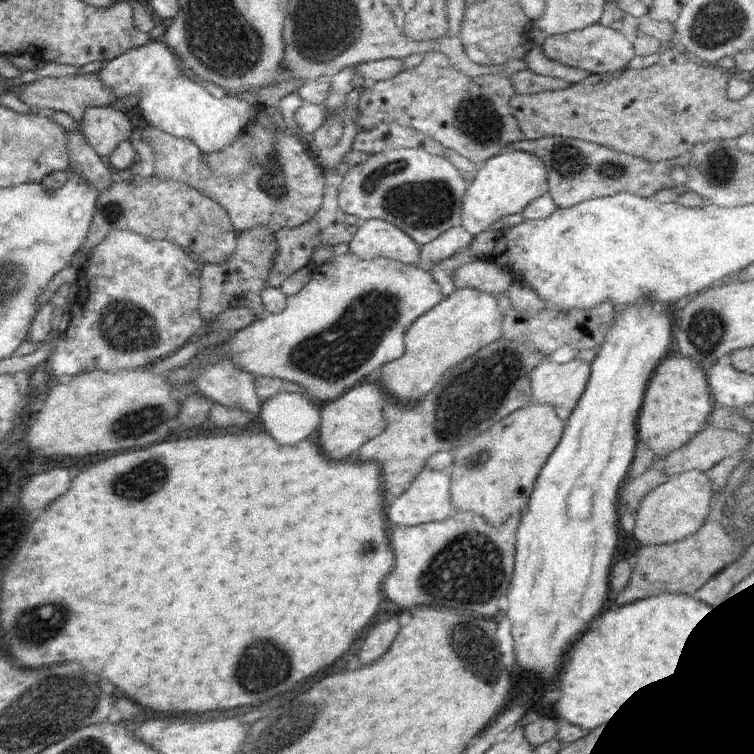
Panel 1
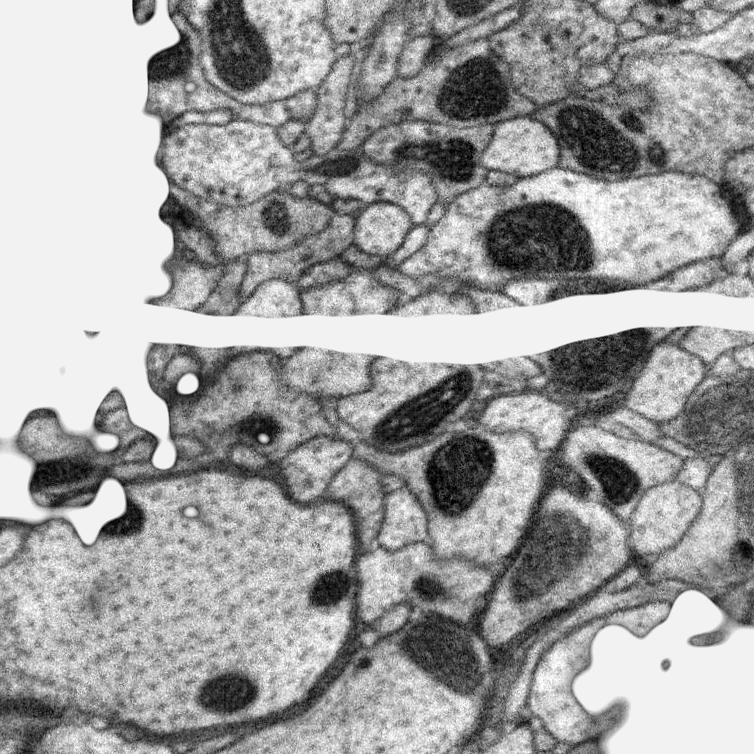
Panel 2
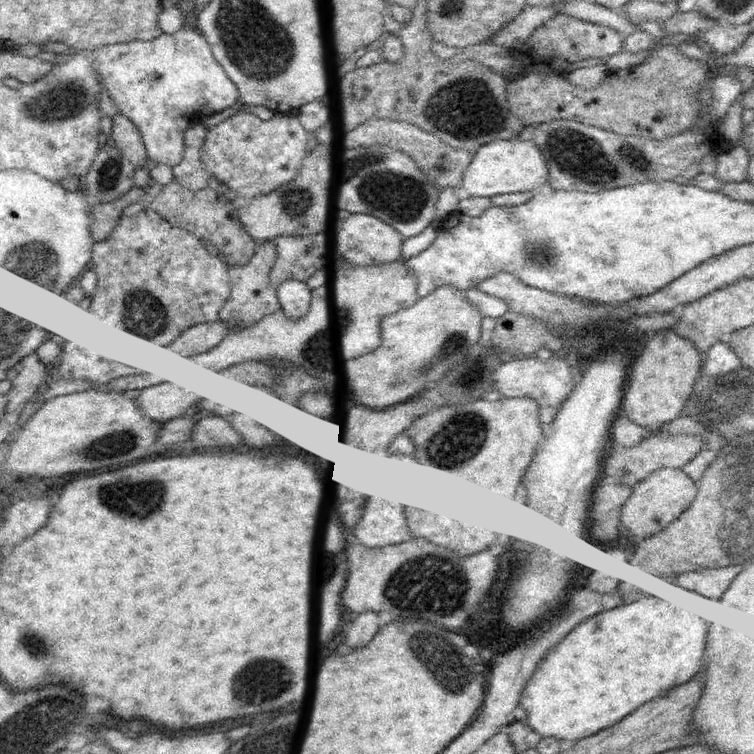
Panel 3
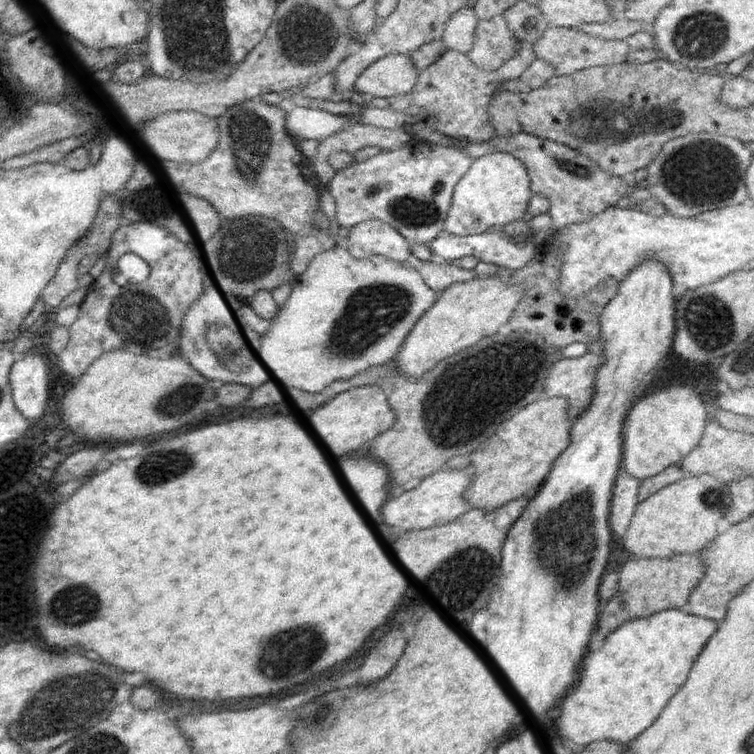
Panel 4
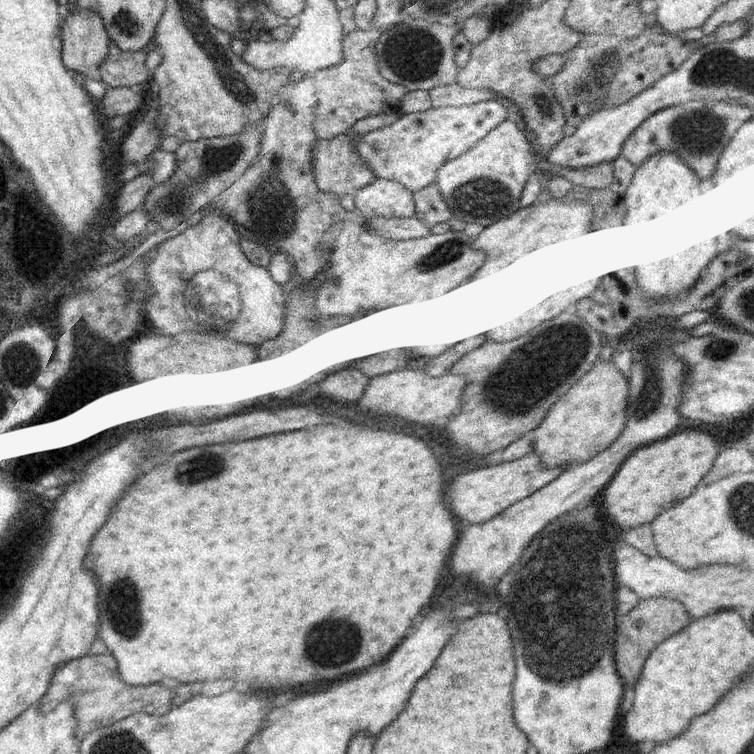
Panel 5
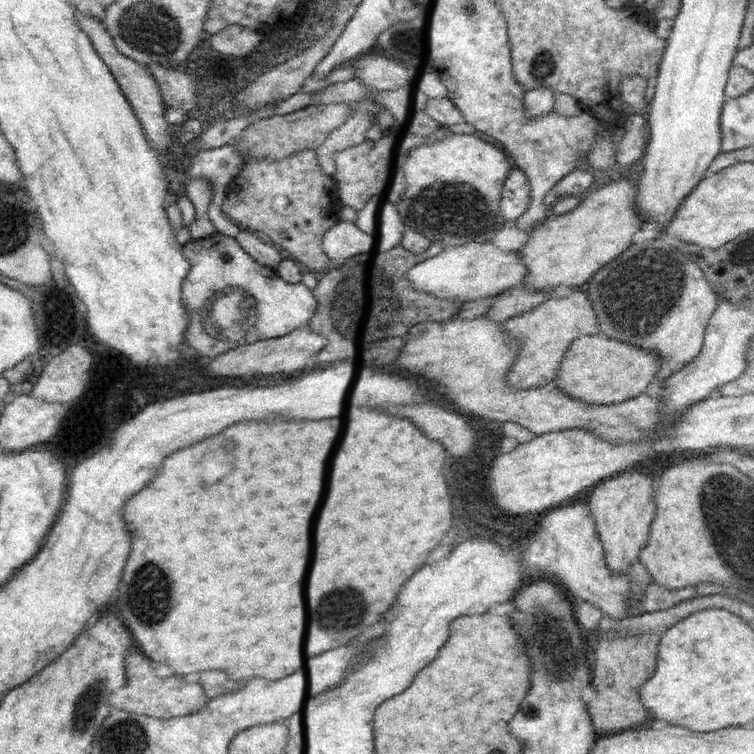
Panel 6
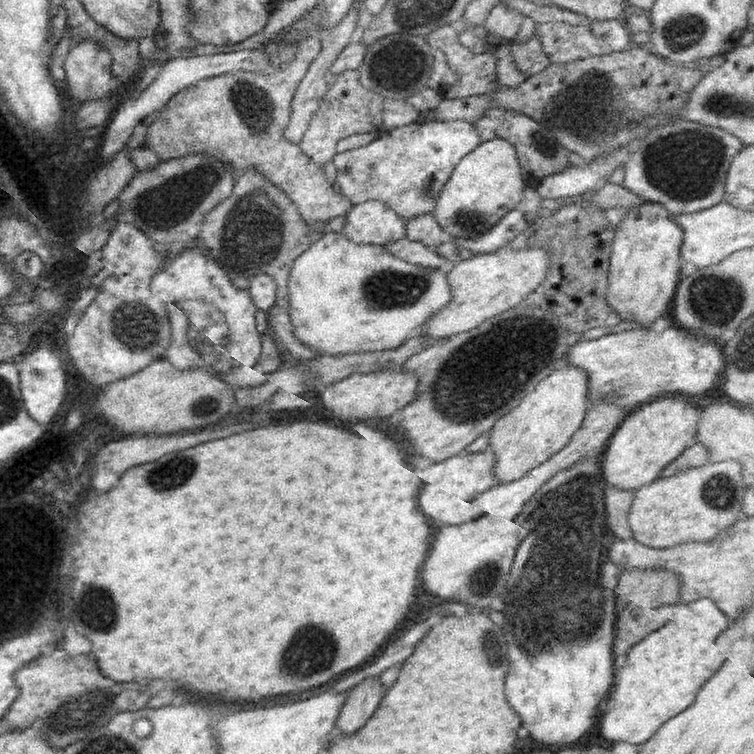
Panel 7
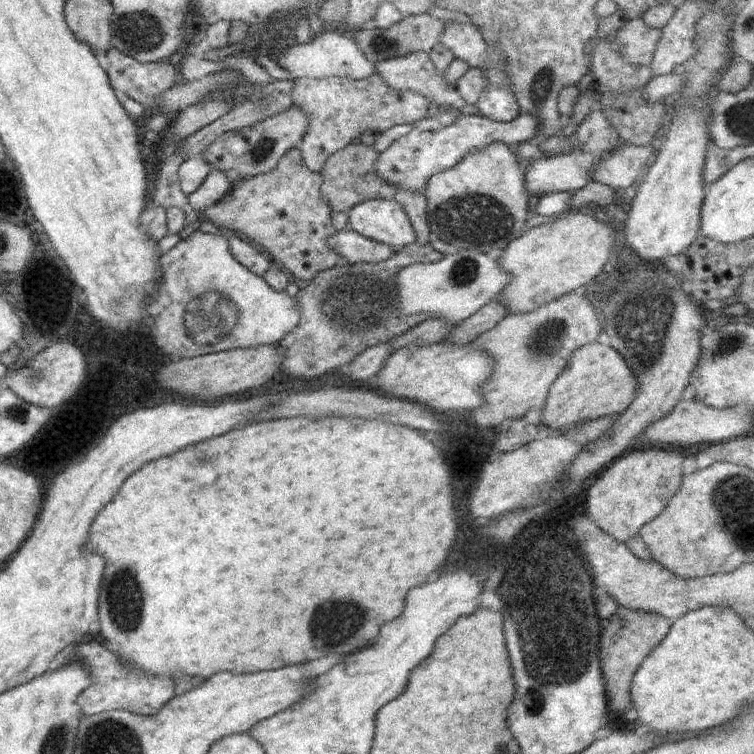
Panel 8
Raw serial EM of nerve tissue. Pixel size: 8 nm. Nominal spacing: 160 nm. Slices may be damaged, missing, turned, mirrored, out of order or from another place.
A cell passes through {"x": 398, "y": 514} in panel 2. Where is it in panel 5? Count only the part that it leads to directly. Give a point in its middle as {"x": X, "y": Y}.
{"x": 478, "y": 496}

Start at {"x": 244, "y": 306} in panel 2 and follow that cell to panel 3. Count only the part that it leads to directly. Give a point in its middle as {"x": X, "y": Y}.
{"x": 294, "y": 298}

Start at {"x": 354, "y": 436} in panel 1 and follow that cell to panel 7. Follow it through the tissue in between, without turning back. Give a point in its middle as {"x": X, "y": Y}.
{"x": 363, "y": 397}

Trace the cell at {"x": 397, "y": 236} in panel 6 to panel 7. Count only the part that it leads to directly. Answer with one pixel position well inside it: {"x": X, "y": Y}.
{"x": 370, "y": 224}

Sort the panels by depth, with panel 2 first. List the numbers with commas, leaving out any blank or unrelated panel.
2, 3, 1, 4, 7, 5, 8, 6

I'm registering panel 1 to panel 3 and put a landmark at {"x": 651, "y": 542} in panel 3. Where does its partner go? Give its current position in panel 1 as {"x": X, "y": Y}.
{"x": 659, "y": 545}

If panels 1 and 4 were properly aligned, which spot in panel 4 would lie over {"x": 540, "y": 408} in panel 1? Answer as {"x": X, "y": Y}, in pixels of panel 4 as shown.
{"x": 533, "y": 413}

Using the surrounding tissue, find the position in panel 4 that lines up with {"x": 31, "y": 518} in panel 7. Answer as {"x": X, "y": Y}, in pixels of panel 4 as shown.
{"x": 28, "y": 509}

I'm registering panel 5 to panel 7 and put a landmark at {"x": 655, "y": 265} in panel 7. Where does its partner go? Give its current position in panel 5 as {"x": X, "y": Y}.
{"x": 677, "y": 277}

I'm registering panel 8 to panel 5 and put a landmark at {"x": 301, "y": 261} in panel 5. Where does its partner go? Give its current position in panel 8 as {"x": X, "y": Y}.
{"x": 296, "y": 281}

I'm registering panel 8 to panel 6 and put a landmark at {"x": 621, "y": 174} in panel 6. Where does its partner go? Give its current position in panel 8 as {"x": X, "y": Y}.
{"x": 627, "y": 175}

